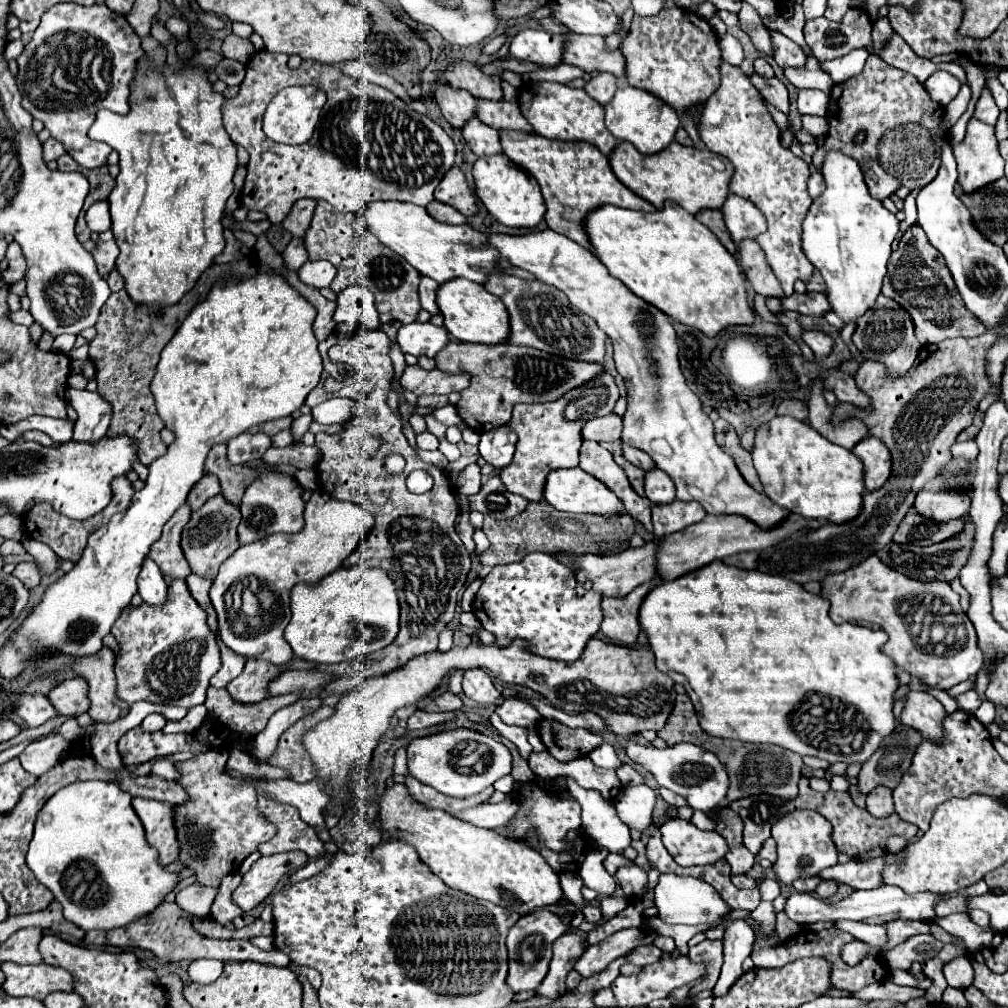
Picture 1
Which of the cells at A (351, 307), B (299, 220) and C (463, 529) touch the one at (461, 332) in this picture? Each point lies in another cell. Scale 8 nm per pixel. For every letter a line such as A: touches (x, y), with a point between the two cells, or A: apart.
A: apart
B: apart
C: apart

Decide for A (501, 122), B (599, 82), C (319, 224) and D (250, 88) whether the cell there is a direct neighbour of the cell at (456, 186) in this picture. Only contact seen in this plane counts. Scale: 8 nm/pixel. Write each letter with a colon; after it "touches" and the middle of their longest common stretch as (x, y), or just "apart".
A: apart
B: apart
C: apart
D: touches (440, 180)

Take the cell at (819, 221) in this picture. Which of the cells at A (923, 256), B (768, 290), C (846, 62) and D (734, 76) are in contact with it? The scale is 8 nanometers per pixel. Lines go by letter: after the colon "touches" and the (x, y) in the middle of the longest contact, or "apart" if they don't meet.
A: touches (886, 272)
B: apart
C: apart
D: touches (801, 237)

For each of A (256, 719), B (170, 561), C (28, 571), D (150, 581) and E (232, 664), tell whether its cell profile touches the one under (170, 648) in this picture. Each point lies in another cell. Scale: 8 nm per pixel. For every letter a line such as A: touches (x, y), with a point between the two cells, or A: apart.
A: touches (205, 694)
B: touches (177, 578)
C: apart
D: touches (165, 598)
E: touches (220, 665)

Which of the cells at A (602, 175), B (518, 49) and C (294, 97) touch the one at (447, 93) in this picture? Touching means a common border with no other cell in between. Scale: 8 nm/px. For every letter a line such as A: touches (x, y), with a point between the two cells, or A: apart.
A: apart
B: apart
C: apart

